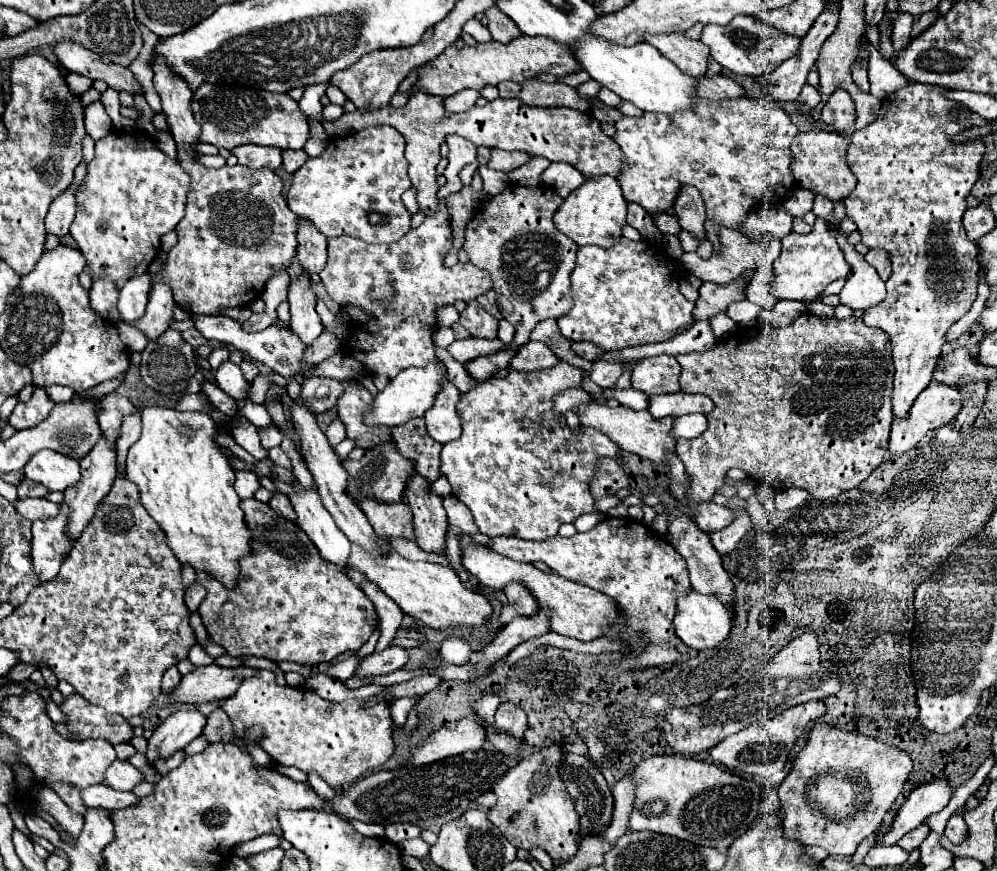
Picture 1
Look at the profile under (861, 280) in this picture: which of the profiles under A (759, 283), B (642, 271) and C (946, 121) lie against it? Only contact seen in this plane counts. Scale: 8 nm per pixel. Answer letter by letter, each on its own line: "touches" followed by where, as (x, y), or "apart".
A: apart
B: apart
C: touches (881, 301)

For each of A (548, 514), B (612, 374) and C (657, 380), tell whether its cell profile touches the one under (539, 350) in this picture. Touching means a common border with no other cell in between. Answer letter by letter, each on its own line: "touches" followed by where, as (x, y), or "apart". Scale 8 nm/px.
A: touches (534, 370)
B: apart
C: apart

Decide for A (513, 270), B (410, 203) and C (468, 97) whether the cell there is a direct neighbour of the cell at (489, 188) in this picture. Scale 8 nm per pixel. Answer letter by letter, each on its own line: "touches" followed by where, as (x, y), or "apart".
A: touches (497, 193)
B: apart
C: apart

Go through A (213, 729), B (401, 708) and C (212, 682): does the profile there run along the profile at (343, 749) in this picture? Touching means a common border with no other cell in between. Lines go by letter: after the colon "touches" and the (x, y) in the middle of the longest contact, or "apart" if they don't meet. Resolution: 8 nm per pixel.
A: touches (230, 720)
B: touches (390, 714)
C: touches (240, 685)

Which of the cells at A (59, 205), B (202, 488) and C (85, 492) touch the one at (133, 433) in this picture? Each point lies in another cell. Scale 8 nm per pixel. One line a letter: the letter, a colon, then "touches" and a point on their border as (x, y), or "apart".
A: apart
B: touches (135, 441)
C: touches (116, 457)

